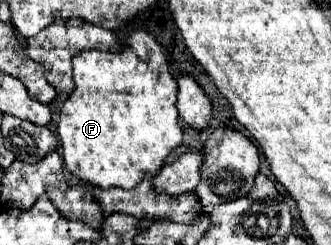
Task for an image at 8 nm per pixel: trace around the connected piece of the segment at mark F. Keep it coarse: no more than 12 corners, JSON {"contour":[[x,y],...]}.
{"contour":[[162,46],[74,60],[68,172],[136,188],[182,144]]}

